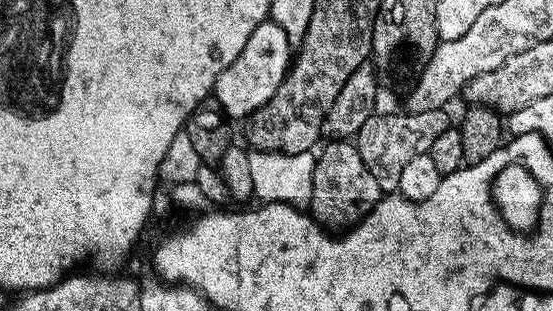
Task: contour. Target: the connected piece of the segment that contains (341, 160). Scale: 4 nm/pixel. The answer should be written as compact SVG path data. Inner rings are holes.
M332 140L327 144L318 150L315 158L309 213L328 230L346 231L358 225L362 217L369 215L369 211L377 207L385 192L362 162L355 143L350 140Z

